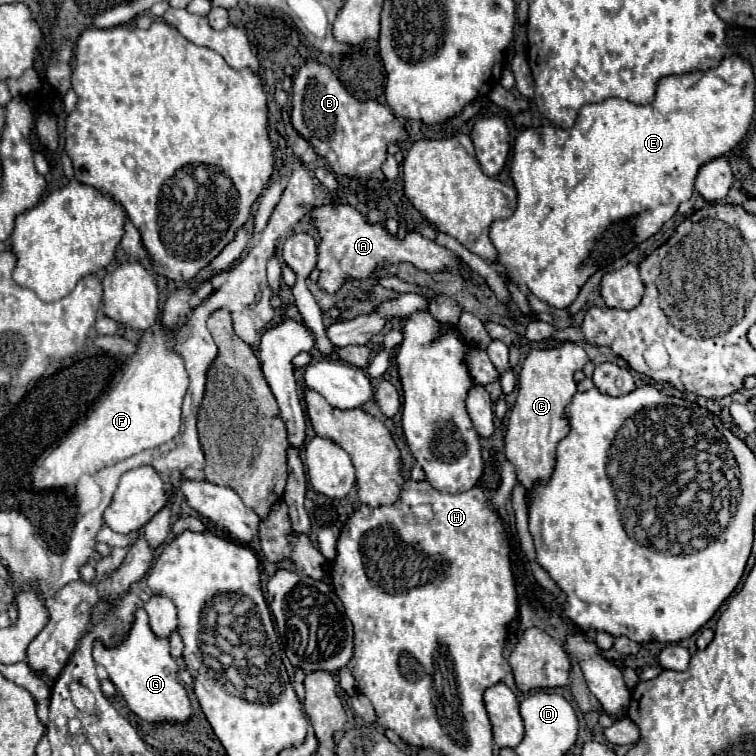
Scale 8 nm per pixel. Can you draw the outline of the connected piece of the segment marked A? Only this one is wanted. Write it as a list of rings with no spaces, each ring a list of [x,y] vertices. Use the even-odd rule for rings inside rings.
[[[350,204],[344,206],[320,206],[312,210],[312,216],[318,226],[320,244],[318,244],[318,268],[320,278],[318,284],[326,292],[338,292],[346,278],[368,278],[376,268],[382,264],[396,264],[396,262],[410,262],[416,268],[434,274],[448,268],[460,268],[462,260],[452,250],[438,246],[434,240],[426,240],[416,232],[406,234],[404,242],[396,236],[390,236],[386,228],[380,224],[368,224],[366,218]]]

